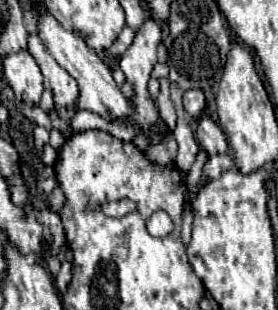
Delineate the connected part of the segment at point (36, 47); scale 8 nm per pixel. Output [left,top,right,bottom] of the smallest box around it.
[29,34,79,108]

